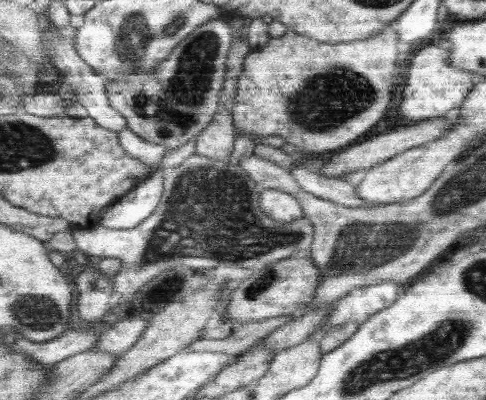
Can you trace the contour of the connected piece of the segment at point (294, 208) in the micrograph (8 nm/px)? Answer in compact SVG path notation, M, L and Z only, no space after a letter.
M268 189L261 192L261 207L263 213L280 223L290 223L303 217L299 200L279 190Z

